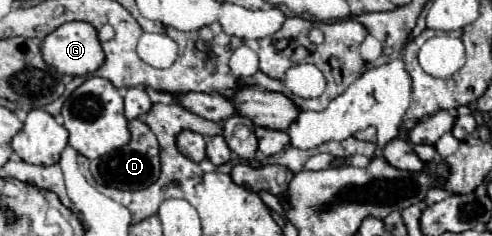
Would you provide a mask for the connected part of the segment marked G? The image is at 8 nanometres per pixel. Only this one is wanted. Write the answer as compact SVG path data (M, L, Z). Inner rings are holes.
M65 22L41 42L43 60L67 76L95 72L103 64L97 30L87 22Z

